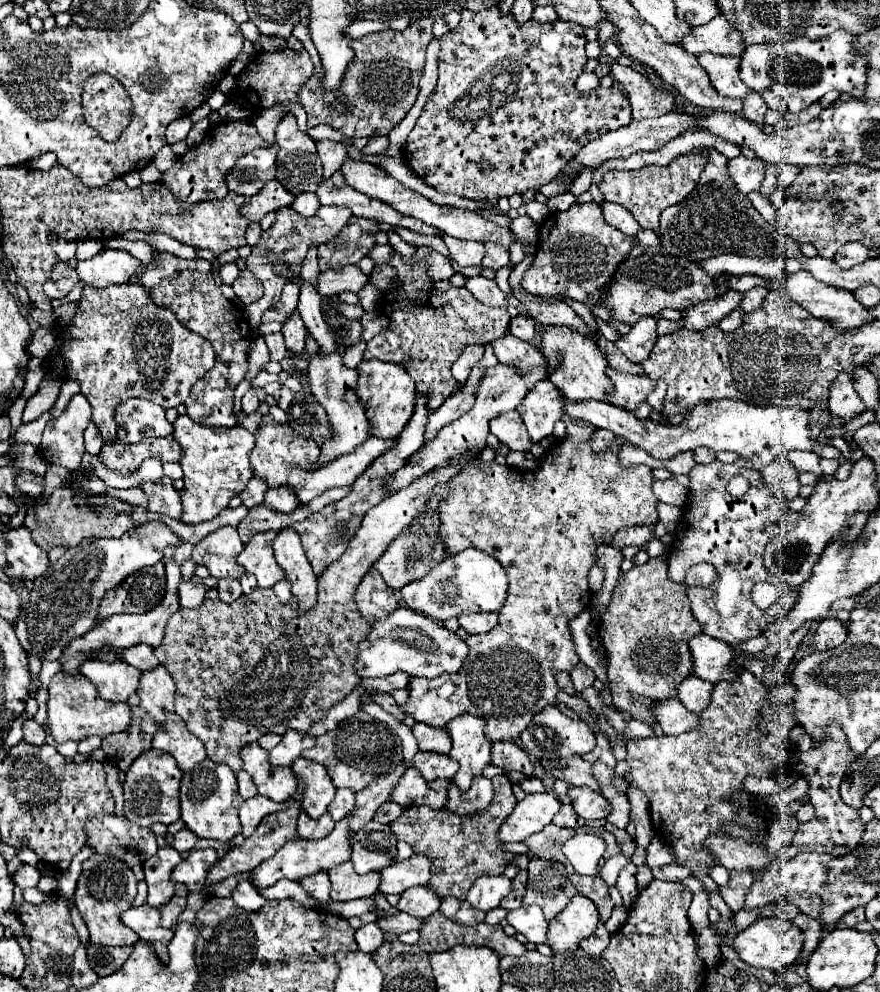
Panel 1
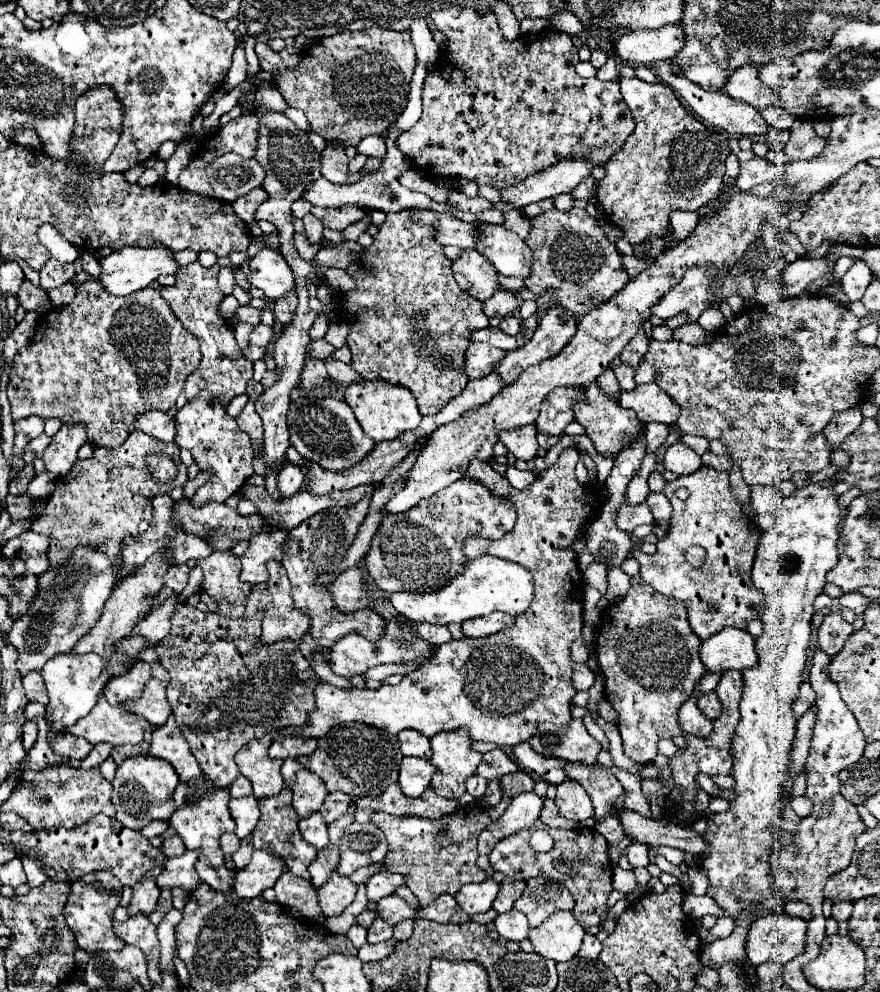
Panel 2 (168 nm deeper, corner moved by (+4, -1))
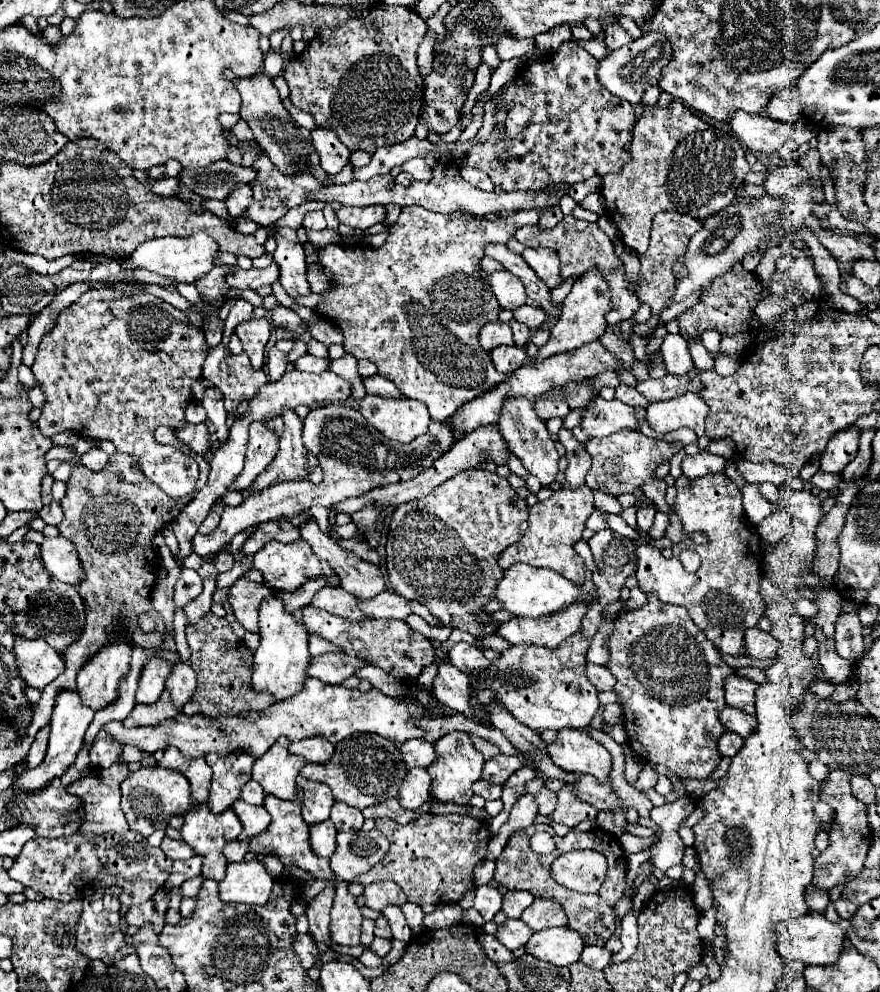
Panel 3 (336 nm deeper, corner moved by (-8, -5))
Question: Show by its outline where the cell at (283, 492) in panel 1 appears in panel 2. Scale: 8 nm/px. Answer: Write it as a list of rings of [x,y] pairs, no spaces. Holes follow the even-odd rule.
[[[284,462],[282,472],[278,474],[278,486],[280,486],[280,498],[292,498],[300,492],[300,486],[304,484],[304,476],[298,472],[300,468],[292,462]]]

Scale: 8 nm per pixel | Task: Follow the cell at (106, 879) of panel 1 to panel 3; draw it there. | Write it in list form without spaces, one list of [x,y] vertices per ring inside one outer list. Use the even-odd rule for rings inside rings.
[[[116,886],[102,888],[96,894],[84,898],[84,912],[78,920],[76,934],[78,942],[76,948],[90,960],[102,960],[106,966],[114,966],[120,958],[128,956],[128,946],[124,940],[124,934],[120,930],[120,890]]]

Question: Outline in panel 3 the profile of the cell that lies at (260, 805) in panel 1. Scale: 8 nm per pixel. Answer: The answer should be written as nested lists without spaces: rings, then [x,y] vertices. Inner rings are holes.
[[[236,800],[232,804],[232,810],[238,814],[242,822],[242,832],[238,840],[250,840],[252,836],[264,832],[266,826],[270,824],[270,814],[268,810],[264,810],[264,806],[252,806],[244,800]]]

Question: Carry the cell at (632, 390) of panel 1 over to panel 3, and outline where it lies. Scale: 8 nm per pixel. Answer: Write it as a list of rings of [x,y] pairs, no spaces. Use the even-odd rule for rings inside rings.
[[[686,392],[672,400],[652,402],[646,408],[648,424],[658,432],[672,432],[678,428],[690,428],[698,436],[704,436],[704,420],[708,416],[708,404],[698,394]]]

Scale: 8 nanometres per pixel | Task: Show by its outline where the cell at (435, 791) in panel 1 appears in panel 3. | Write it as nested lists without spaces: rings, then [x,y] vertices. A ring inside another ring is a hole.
[[[390,798],[388,802],[382,802],[382,804],[376,804],[376,806],[368,806],[362,810],[364,818],[372,818],[372,820],[378,820],[378,818],[390,818],[398,824],[408,824],[412,822],[412,818],[418,818],[422,812],[432,812],[432,808],[428,804],[420,806],[420,810],[416,812],[410,812],[410,810],[404,810],[398,802],[398,798]]]

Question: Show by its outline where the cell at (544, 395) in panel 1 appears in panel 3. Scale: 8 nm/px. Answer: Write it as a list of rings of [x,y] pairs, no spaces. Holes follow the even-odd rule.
[[[596,398],[590,408],[586,408],[582,418],[582,430],[588,436],[604,438],[608,434],[620,432],[620,430],[638,430],[638,418],[632,406],[622,404],[620,400],[606,402],[604,398]]]

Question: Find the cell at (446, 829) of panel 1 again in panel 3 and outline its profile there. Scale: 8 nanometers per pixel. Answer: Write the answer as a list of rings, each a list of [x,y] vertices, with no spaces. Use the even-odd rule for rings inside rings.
[[[420,814],[420,818],[414,818],[406,826],[382,818],[376,820],[376,828],[388,838],[390,850],[376,866],[372,866],[372,870],[360,874],[360,878],[354,878],[352,882],[368,886],[378,880],[392,880],[404,890],[408,902],[418,906],[458,902],[474,886],[472,870],[484,860],[490,840],[484,822],[466,814]]]

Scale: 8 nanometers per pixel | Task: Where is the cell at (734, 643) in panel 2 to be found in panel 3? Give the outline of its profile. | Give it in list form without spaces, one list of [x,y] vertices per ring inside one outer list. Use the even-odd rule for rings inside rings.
[[[760,628],[746,630],[746,652],[750,658],[772,658],[780,650],[780,642],[772,638],[770,632],[764,632]]]

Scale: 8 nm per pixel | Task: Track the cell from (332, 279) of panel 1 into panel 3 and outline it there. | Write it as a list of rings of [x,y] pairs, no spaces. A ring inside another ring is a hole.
[[[272,262],[268,268],[250,268],[250,270],[242,270],[240,266],[230,266],[228,274],[226,274],[226,282],[230,288],[252,288],[258,290],[264,284],[274,284],[278,280],[280,272],[276,262]]]

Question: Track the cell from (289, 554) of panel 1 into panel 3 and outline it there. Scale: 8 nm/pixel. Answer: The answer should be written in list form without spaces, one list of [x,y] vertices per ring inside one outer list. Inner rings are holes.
[[[278,596],[266,598],[266,602],[260,606],[260,646],[254,654],[252,664],[252,690],[272,694],[276,702],[288,700],[302,690],[308,662],[308,630],[304,624],[294,622],[294,616],[284,610],[284,604]]]

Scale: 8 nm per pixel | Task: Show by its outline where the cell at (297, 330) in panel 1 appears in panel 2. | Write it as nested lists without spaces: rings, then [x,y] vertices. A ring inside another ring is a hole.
[[[294,292],[288,294],[286,298],[274,302],[274,316],[276,316],[276,320],[278,320],[282,326],[288,326],[288,322],[292,322],[292,318],[294,318],[296,306],[298,306],[298,298],[296,298]]]

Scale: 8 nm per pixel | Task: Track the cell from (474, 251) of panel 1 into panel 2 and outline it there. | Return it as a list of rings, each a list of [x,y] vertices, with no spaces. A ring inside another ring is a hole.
[[[462,250],[460,256],[452,260],[452,274],[458,286],[478,300],[486,300],[498,290],[496,268],[476,250]]]

